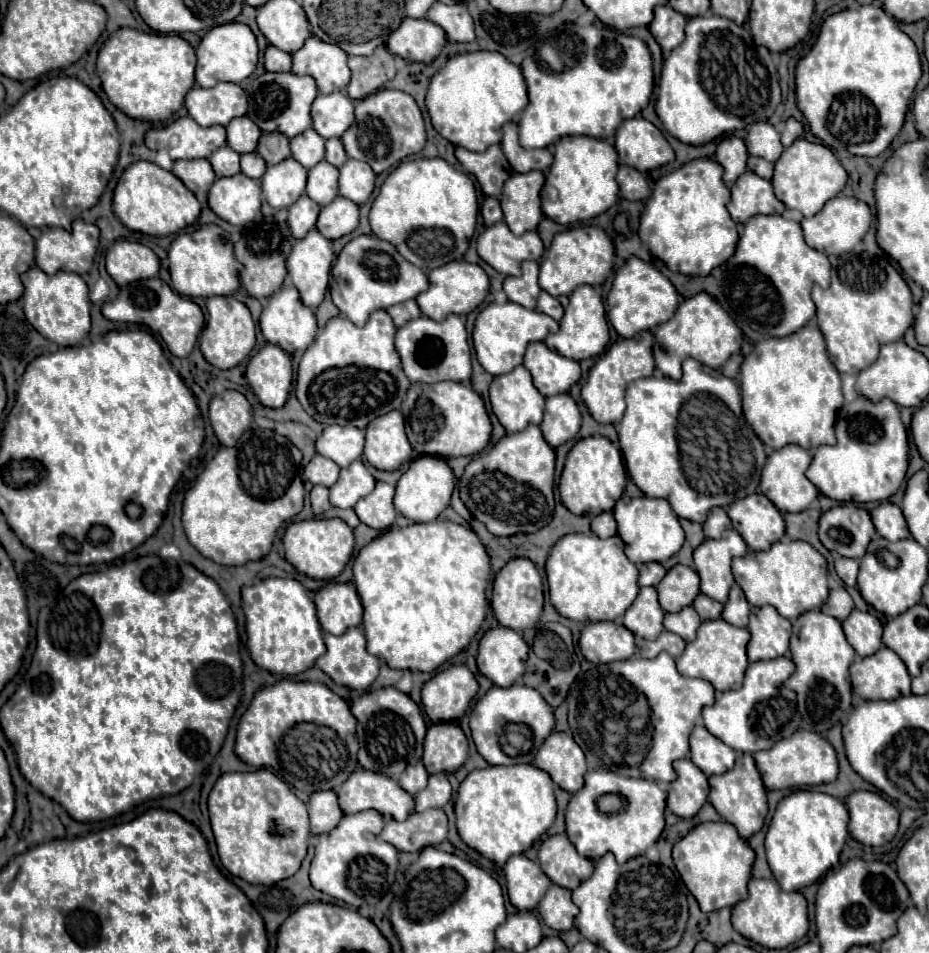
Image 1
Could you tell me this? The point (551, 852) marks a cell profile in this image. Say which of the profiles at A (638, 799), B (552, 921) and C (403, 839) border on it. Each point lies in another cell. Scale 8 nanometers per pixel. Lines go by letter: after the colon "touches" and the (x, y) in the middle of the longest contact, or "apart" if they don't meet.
A: touches (577, 849)
B: touches (562, 886)
C: apart

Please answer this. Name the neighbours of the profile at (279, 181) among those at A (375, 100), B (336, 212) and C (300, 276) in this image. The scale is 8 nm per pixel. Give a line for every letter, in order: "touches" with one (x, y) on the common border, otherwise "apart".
A: apart
B: apart
C: apart

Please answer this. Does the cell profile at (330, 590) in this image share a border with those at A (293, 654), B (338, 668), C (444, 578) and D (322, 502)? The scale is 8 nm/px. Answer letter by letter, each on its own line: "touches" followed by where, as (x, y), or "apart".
A: touches (316, 614)
B: touches (343, 633)
C: touches (360, 602)
D: apart

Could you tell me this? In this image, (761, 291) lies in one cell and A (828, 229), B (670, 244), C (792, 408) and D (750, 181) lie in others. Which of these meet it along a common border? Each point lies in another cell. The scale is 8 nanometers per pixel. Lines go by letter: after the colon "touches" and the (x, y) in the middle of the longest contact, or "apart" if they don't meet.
A: touches (806, 242)
B: touches (734, 250)
C: touches (788, 334)
D: touches (763, 214)

